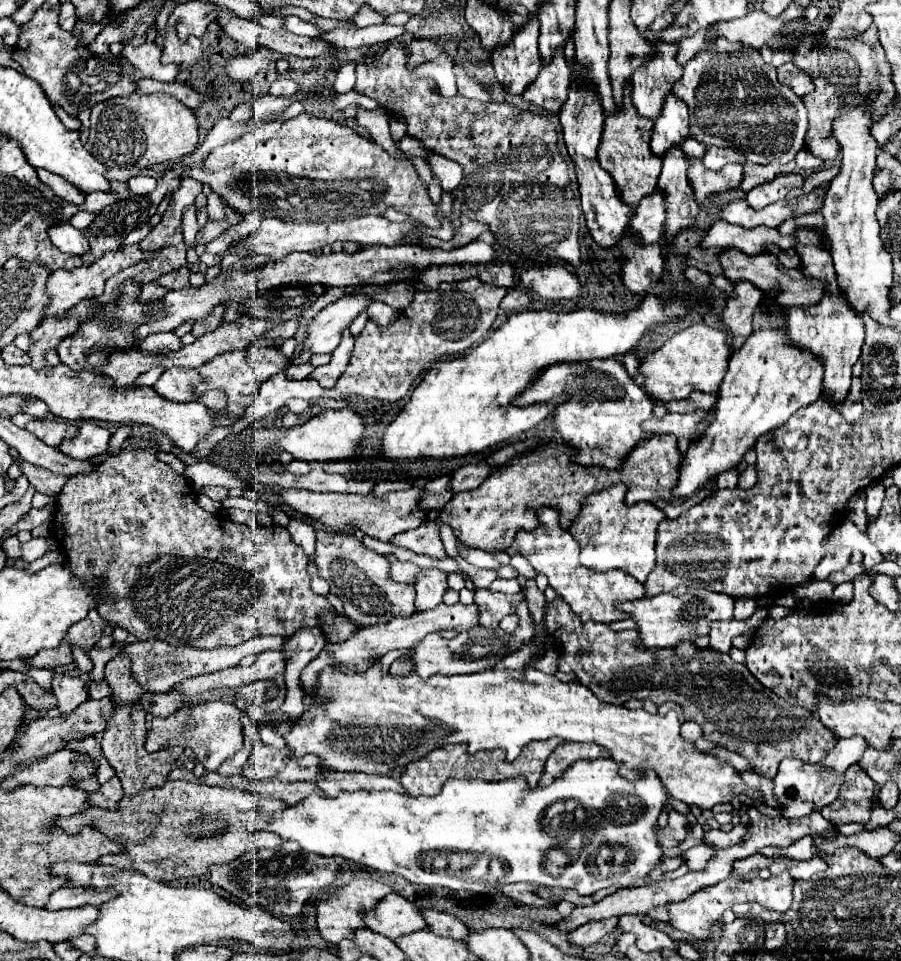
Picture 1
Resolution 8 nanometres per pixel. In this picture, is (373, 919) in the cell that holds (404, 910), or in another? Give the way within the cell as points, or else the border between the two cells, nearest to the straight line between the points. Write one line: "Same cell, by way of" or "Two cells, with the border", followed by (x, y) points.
Same cell, by way of (406, 914), (381, 928)

